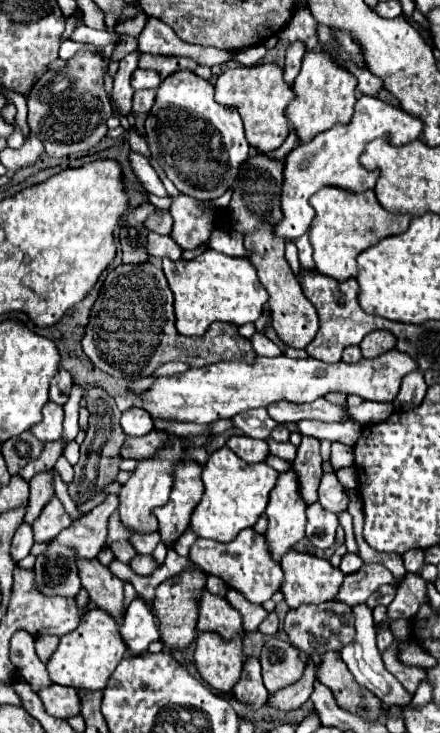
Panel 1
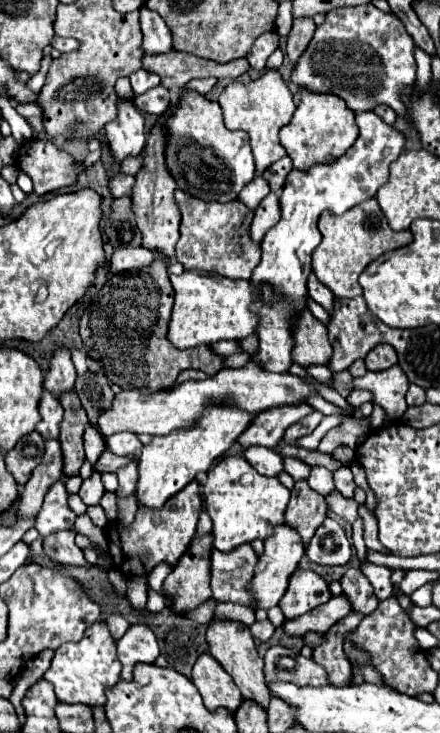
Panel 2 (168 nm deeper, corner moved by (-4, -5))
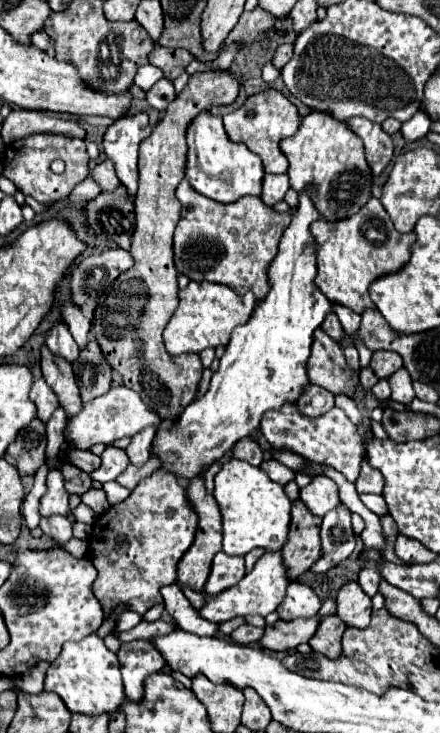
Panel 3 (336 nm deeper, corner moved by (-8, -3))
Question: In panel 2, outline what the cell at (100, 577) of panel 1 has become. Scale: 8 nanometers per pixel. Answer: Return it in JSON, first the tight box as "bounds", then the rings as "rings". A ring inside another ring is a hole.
{"bounds":[44,530,88,566],"rings":[[[60,530],[44,538],[44,554],[60,564],[88,566],[82,550],[74,544],[74,530]]]}

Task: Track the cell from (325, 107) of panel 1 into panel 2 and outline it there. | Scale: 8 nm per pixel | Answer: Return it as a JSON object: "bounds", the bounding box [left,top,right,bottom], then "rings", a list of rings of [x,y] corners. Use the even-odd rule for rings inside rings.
{"bounds":[280,90,358,172],"rings":[[[300,90],[300,104],[288,126],[280,130],[280,144],[292,158],[292,168],[308,172],[314,164],[328,164],[338,160],[358,138],[358,126],[352,110],[346,108],[342,98],[334,94],[310,94]]]}

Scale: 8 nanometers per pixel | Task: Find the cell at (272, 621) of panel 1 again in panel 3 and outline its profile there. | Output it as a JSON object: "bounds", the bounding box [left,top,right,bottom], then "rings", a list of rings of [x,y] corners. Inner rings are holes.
{"bounds":[232,624,264,644],"rings":[[[242,624],[240,628],[236,628],[232,632],[232,638],[238,644],[250,644],[250,642],[260,640],[262,638],[262,632],[264,632],[264,628],[258,628],[258,626],[252,626],[252,624]]]}

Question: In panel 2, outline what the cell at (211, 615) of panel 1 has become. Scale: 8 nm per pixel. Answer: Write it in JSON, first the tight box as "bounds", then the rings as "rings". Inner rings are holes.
{"bounds":[206,622,270,710],"rings":[[[210,622],[210,628],[206,632],[206,640],[210,644],[210,654],[232,676],[232,680],[240,688],[244,700],[252,700],[252,702],[260,704],[264,710],[268,710],[270,692],[266,690],[266,684],[262,682],[262,678],[264,678],[264,672],[262,672],[264,660],[258,658],[254,638],[252,638],[248,626],[244,626],[240,622]]]}

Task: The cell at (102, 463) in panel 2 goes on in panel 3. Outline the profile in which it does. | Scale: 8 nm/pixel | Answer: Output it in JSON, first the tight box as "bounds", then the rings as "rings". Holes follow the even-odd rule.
{"bounds":[68,450,102,472],"rings":[[[72,450],[70,454],[68,454],[68,460],[72,462],[72,464],[76,464],[80,470],[84,470],[84,472],[94,472],[94,468],[98,468],[100,464],[102,464],[102,460],[100,460],[100,456],[94,456],[92,452],[82,452],[82,450]]]}

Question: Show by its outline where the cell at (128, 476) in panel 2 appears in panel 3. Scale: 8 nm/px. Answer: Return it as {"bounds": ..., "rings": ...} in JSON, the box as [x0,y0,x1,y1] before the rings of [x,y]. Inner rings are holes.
{"bounds":[126,428,156,468],"rings":[[[144,428],[142,432],[138,432],[132,438],[130,446],[126,448],[130,464],[134,464],[136,468],[140,468],[142,464],[146,464],[146,460],[150,458],[150,444],[152,444],[154,434],[156,434],[156,428]]]}

